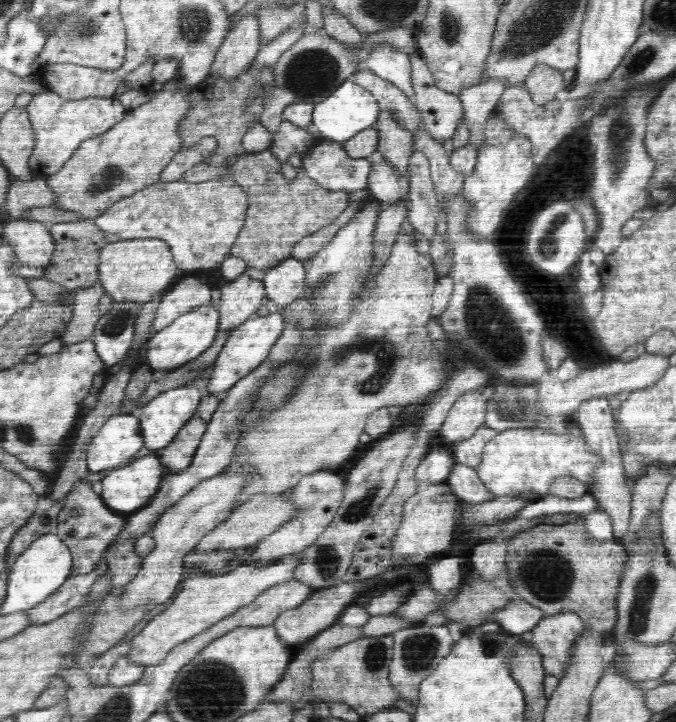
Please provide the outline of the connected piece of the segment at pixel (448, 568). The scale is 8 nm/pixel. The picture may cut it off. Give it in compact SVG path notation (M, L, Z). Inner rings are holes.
M450 554L435 560L428 565L428 580L440 594L450 594L460 586L460 564L465 557L458 554Z

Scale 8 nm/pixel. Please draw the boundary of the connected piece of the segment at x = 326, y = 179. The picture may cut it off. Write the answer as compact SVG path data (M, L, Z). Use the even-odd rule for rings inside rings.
M320 139L304 156L302 168L328 190L354 192L367 188L371 164L364 158L350 158L340 143Z

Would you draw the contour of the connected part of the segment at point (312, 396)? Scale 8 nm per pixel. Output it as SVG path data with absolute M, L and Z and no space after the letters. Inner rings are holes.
M411 233L402 234L398 236L394 246L392 246L391 254L388 260L383 264L379 270L378 276L375 278L374 287L369 290L368 297L366 297L358 306L356 310L352 310L352 314L348 315L340 323L336 323L332 328L324 330L324 338L318 344L318 358L314 358L314 362L306 368L306 376L302 378L302 382L298 384L294 396L286 402L286 406L272 410L270 414L260 414L258 422L254 426L250 426L239 438L239 444L235 446L232 453L232 462L225 467L224 475L240 475L244 477L244 488L239 492L238 498L234 505L241 505L248 502L253 495L260 494L261 496L280 495L288 489L296 487L296 484L308 474L313 474L317 471L328 470L332 464L342 462L348 458L348 454L354 452L354 448L358 446L359 436L365 432L366 420L371 412L377 408L392 406L408 406L412 402L421 402L422 399L428 398L428 394L434 394L436 390L440 390L441 382L444 379L444 364L440 366L443 356L440 354L440 349L432 348L434 341L426 332L426 324L432 318L432 292L438 282L436 270L433 269L430 257L421 255L416 250L416 245L411 240Z

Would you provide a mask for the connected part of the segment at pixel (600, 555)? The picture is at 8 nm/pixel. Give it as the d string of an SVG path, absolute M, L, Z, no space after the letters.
M546 515L526 520L516 519L504 525L504 532L500 532L492 540L496 543L506 543L505 562L508 571L512 573L514 591L546 616L554 614L574 613L586 626L598 633L614 630L618 624L617 596L619 593L620 576L624 572L624 562L628 558L625 546L621 542L598 542L592 538L586 525L576 520L555 525L548 522Z

